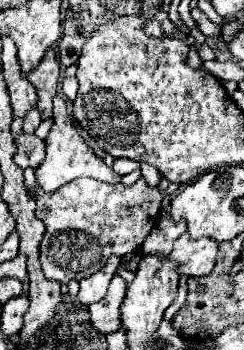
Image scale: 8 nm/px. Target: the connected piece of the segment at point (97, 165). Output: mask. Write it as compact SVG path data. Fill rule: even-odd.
M56 95L54 97L54 125L46 137L46 159L36 169L36 181L44 191L56 191L60 185L64 185L72 179L78 179L78 177L94 177L98 181L112 183L112 185L120 183L120 175L114 173L114 169L108 167L102 159L98 159L94 155L94 151L86 145L86 141L80 137L72 119L68 117L64 97Z

